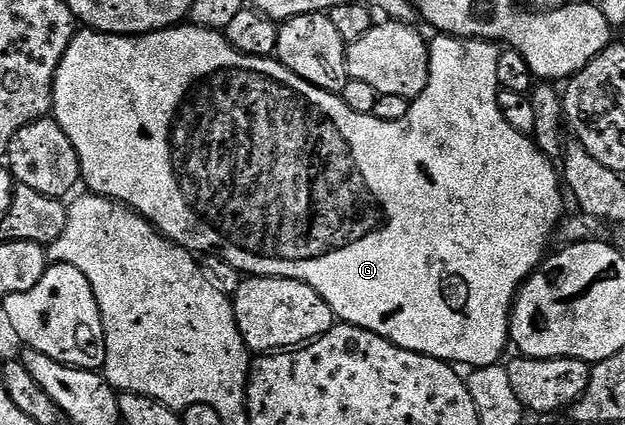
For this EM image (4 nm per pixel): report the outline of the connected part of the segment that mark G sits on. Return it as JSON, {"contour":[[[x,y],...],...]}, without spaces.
{"contour":[[[180,24],[171,26],[167,30],[154,30],[152,34],[132,34],[128,36],[125,34],[100,34],[97,30],[83,28],[76,33],[75,39],[69,44],[69,48],[55,73],[53,117],[67,133],[73,148],[77,152],[79,173],[85,186],[87,182],[86,189],[92,194],[101,194],[104,198],[121,202],[124,206],[128,206],[130,210],[136,210],[145,221],[152,223],[156,230],[160,230],[170,242],[175,242],[178,246],[191,251],[196,256],[212,254],[218,258],[224,258],[229,264],[233,264],[233,268],[237,268],[247,276],[292,278],[298,282],[309,284],[309,288],[316,290],[326,300],[340,323],[365,328],[406,350],[412,350],[418,354],[428,354],[441,359],[442,362],[458,364],[460,367],[494,366],[502,359],[499,357],[502,356],[503,349],[509,346],[509,319],[515,296],[519,293],[520,286],[526,282],[527,277],[539,267],[539,263],[544,258],[548,257],[549,249],[547,250],[547,245],[550,244],[551,238],[553,242],[553,235],[556,233],[559,223],[565,217],[565,211],[563,211],[564,191],[561,189],[560,171],[550,159],[547,159],[539,151],[534,137],[517,132],[517,128],[505,124],[505,116],[501,116],[501,108],[499,107],[500,88],[497,84],[497,60],[500,53],[500,47],[496,43],[482,42],[480,38],[452,38],[450,34],[439,34],[435,36],[435,39],[432,37],[429,42],[429,80],[425,84],[425,92],[421,92],[421,96],[414,98],[409,112],[405,112],[405,116],[401,116],[401,120],[382,122],[366,114],[353,112],[353,108],[349,108],[349,104],[345,104],[340,95],[330,94],[328,90],[322,90],[305,80],[301,80],[301,76],[297,76],[289,68],[285,68],[283,63],[274,57],[258,58],[257,56],[242,54],[240,50],[234,50],[228,44],[226,37],[218,30],[206,30],[205,27],[194,24]]]}

